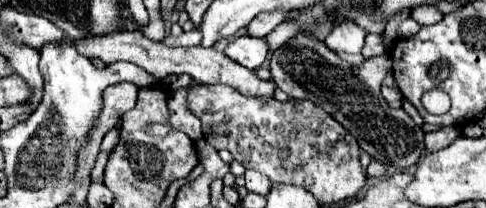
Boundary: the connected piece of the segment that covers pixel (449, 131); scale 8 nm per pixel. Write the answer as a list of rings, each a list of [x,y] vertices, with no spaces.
[[[443,126],[441,130],[425,136],[425,146],[427,146],[429,152],[437,152],[441,148],[447,148],[457,136],[459,136],[459,132],[457,132],[455,126]]]

